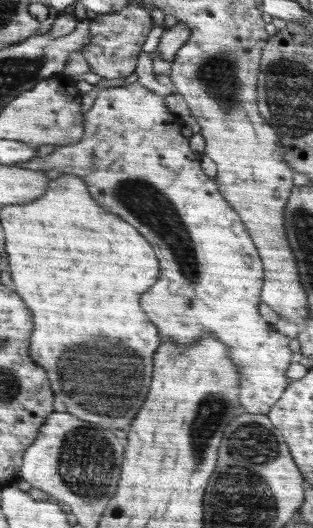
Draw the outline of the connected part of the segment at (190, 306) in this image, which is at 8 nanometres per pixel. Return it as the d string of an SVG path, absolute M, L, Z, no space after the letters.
M137 80L124 86L99 90L83 125L86 131L79 142L59 146L48 156L37 156L35 161L29 161L29 169L55 169L83 177L83 181L91 185L95 201L99 201L105 209L111 209L111 213L127 217L127 221L131 221L143 237L151 237L151 245L155 245L155 253L159 253L159 265L163 265L163 277L159 277L159 281L143 295L143 309L147 309L147 317L159 325L159 337L189 349L205 333L215 335L227 345L227 353L243 377L243 381L239 381L239 405L245 413L266 415L290 385L286 373L293 351L289 349L289 336L273 331L271 325L259 315L262 300L259 299L259 291L265 283L265 269L239 213L219 195L217 183L201 171L201 155L191 153L189 141L179 131L177 115L169 113L161 95Z

